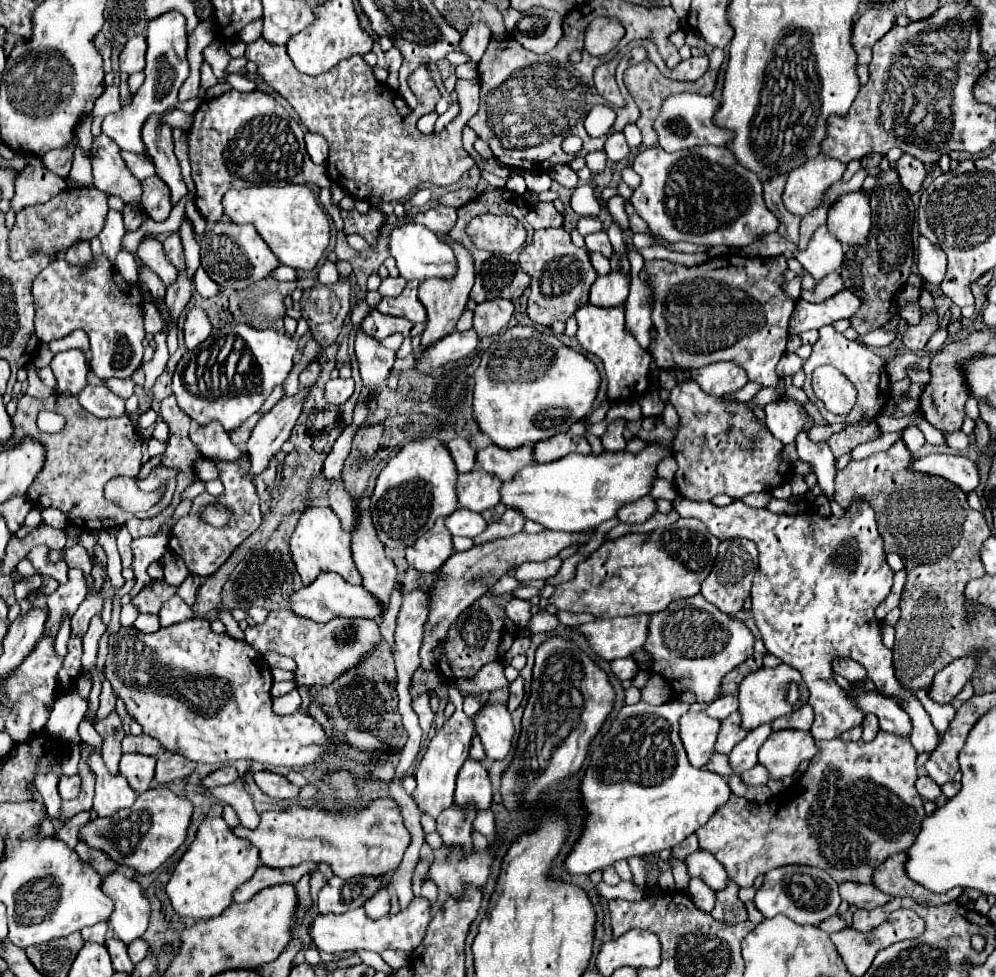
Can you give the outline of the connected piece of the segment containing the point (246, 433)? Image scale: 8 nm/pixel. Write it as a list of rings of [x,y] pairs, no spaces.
[[[254,414],[254,416],[250,416],[242,426],[238,426],[236,430],[232,430],[232,442],[236,444],[236,446],[240,446],[240,448],[244,448],[246,446],[246,442],[248,442],[248,438],[250,438],[250,432],[252,432],[252,428],[256,426],[256,422],[258,422],[258,418],[260,418],[262,414]]]

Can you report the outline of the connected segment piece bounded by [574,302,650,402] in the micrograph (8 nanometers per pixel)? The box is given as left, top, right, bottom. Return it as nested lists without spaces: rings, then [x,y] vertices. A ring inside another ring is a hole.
[[[584,304],[580,310],[576,310],[578,320],[578,342],[584,350],[596,354],[602,358],[606,376],[608,376],[608,400],[620,402],[624,398],[624,392],[638,382],[638,394],[646,392],[648,388],[648,364],[650,354],[648,350],[640,348],[640,344],[634,340],[634,336],[626,330],[624,322],[624,306],[612,306],[612,308],[600,308],[594,304]]]

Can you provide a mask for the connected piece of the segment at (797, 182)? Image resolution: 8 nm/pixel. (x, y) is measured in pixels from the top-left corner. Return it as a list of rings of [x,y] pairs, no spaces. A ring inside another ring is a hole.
[[[826,154],[806,158],[806,162],[796,166],[786,180],[782,194],[786,208],[798,216],[812,212],[822,202],[824,190],[840,180],[844,172],[846,166]]]

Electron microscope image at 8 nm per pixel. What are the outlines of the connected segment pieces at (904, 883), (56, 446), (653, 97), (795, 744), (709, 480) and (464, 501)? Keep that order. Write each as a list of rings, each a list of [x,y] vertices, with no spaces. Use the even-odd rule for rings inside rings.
[[[892,854],[886,862],[882,862],[874,870],[872,884],[888,896],[900,896],[900,898],[908,896],[922,906],[942,906],[962,896],[962,890],[950,890],[946,894],[930,894],[930,890],[922,890],[922,886],[906,878],[904,862],[906,862],[906,854]]]
[[[52,394],[50,398],[44,400],[32,396],[20,396],[18,410],[12,416],[12,424],[16,430],[14,440],[18,440],[22,434],[34,434],[46,446],[46,466],[42,474],[36,478],[36,482],[30,486],[28,498],[32,500],[32,504],[40,508],[54,506],[64,514],[72,512],[72,524],[84,526],[86,532],[94,532],[104,526],[122,526],[126,520],[130,520],[134,514],[124,512],[120,506],[104,498],[104,486],[108,480],[116,476],[134,478],[142,466],[142,438],[136,432],[134,424],[128,424],[128,420],[122,418],[126,416],[98,418],[90,414],[90,424],[88,424],[86,410],[80,406],[76,396]],[[40,410],[52,410],[62,414],[66,418],[64,430],[58,434],[46,434],[38,430],[36,416]],[[64,438],[66,438],[66,450],[64,450]],[[88,460],[90,460],[90,470],[86,470]]]
[[[706,48],[706,54],[708,54],[708,58],[710,58],[710,66],[708,66],[708,72],[706,72],[698,82],[674,82],[674,80],[662,76],[660,70],[656,68],[656,64],[652,64],[650,60],[644,60],[644,62],[640,62],[640,64],[636,64],[636,66],[630,66],[630,68],[624,72],[624,84],[626,84],[626,88],[630,90],[630,94],[634,96],[636,104],[638,104],[638,108],[640,108],[640,112],[642,112],[642,116],[640,116],[640,120],[638,120],[636,124],[638,124],[638,128],[642,130],[642,136],[644,136],[644,144],[646,144],[646,146],[654,146],[654,144],[658,142],[656,130],[654,130],[654,120],[658,118],[660,108],[662,108],[662,102],[664,102],[668,96],[672,96],[672,94],[682,94],[682,92],[698,92],[698,94],[702,94],[702,96],[710,96],[710,94],[714,92],[716,80],[718,80],[718,70],[720,70],[720,66],[722,66],[722,62],[724,62],[724,50],[722,50],[722,48]]]
[[[780,730],[762,744],[758,762],[768,770],[770,778],[784,780],[792,776],[802,760],[810,760],[816,754],[816,744],[810,732]]]
[[[684,380],[674,386],[670,402],[680,416],[680,430],[674,438],[672,456],[678,462],[674,482],[682,496],[698,502],[712,500],[716,494],[742,498],[750,492],[768,492],[786,478],[792,478],[794,466],[778,458],[782,442],[754,418],[744,402],[710,398],[694,380]]]
[[[474,468],[472,472],[458,474],[456,480],[456,494],[458,494],[458,506],[466,510],[474,510],[472,506],[480,508],[494,508],[500,504],[498,498],[498,486],[502,482],[490,474],[486,474],[480,468]]]

